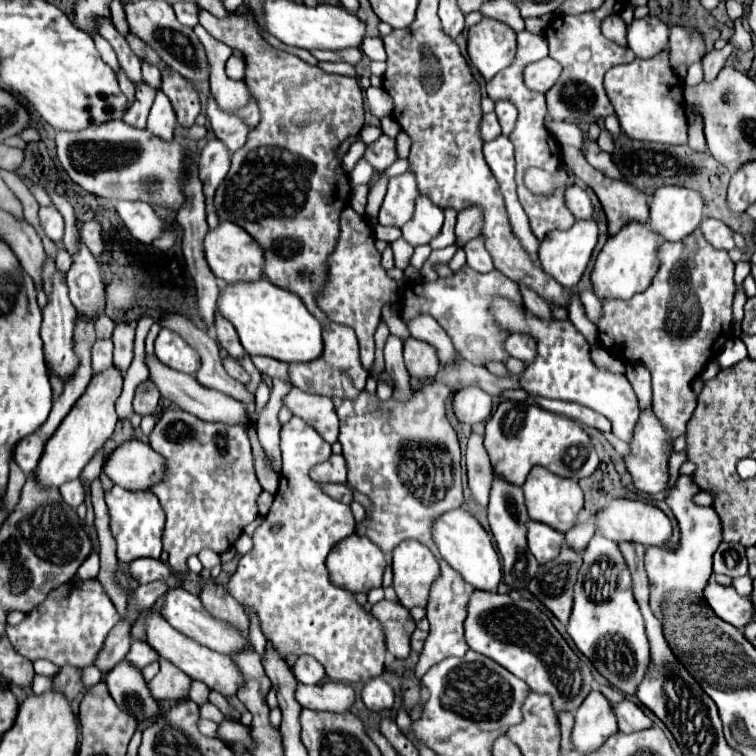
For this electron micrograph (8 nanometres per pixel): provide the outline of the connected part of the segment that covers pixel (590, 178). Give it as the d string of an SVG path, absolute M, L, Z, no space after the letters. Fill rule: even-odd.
M563 146L563 162L571 168L571 172L575 176L579 176L589 188L593 188L593 192L597 194L605 216L607 216L607 228L609 228L609 236L617 234L625 224L629 222L641 222L647 224L649 220L649 206L647 206L647 196L643 192L637 192L635 188L631 188L629 184L621 182L621 180L611 180L607 176L603 176L599 170L591 168L591 164L587 164L585 156L581 154L581 150L573 148L573 146Z

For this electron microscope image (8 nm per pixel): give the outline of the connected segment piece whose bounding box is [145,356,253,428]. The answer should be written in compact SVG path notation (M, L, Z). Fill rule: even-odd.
M145 356L145 362L147 362L147 368L149 368L149 380L159 388L163 398L171 400L181 410L185 410L189 414L195 414L201 420L219 420L219 422L225 422L225 424L243 424L245 428L249 428L253 424L253 420L247 414L243 402L239 402L239 400L235 400L235 398L231 398L227 394L221 394L217 390L201 386L195 376L189 376L189 374L183 374L183 372L175 372L169 366L161 364L155 356Z

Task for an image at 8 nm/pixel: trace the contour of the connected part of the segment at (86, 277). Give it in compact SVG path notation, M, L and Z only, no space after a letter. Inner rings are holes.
M77 234L77 252L71 254L73 264L67 272L69 298L81 316L99 316L105 306L105 284L99 264Z

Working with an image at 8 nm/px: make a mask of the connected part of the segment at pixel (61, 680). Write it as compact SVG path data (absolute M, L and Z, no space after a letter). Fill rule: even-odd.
M71 666L61 668L61 672L53 680L53 688L61 690L67 696L67 700L73 700L79 692L85 690L81 682L81 668L71 668Z

